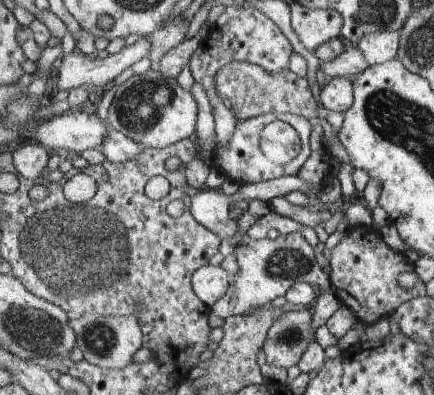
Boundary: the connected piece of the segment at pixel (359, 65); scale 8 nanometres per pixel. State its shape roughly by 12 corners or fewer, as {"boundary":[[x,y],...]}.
{"boundary":[[348,44],[332,61],[321,63],[331,78],[359,76],[370,67],[359,46]]}

